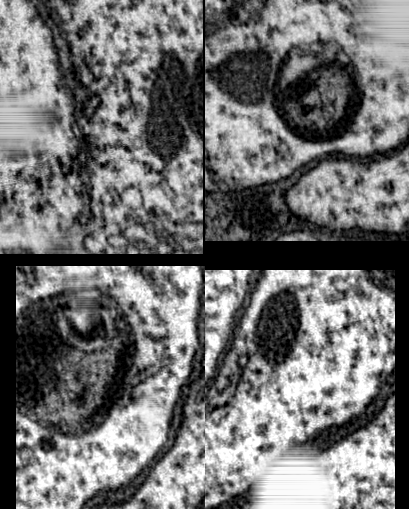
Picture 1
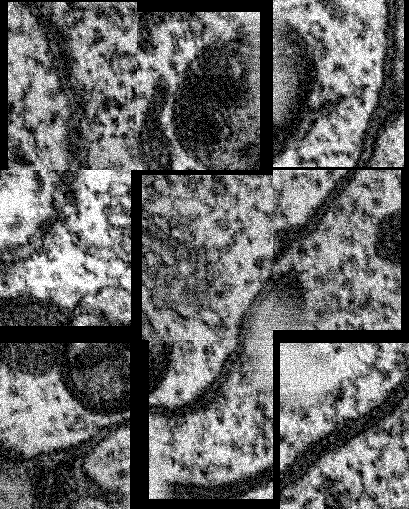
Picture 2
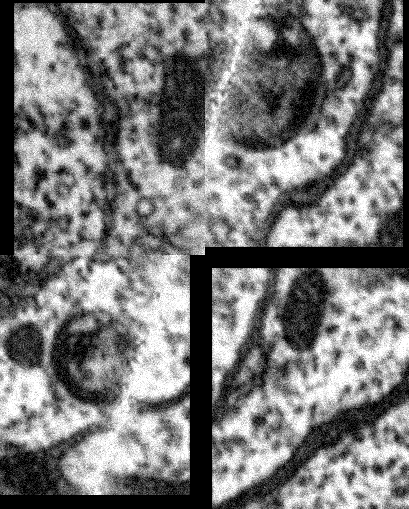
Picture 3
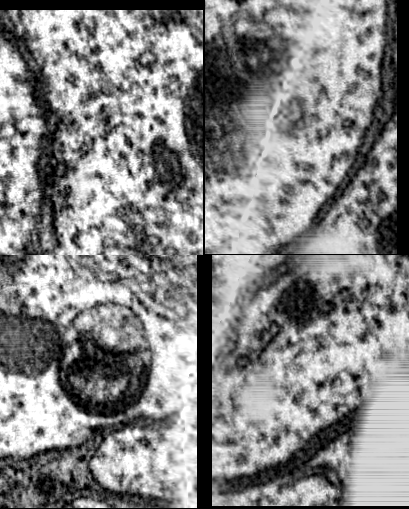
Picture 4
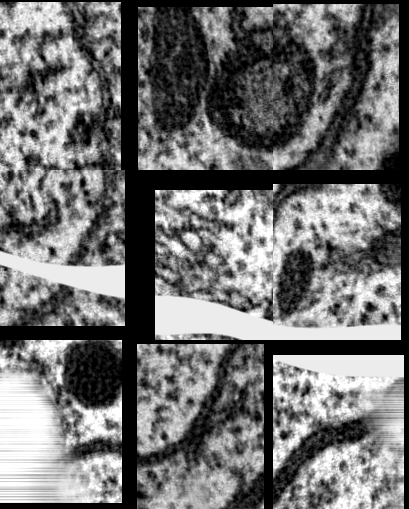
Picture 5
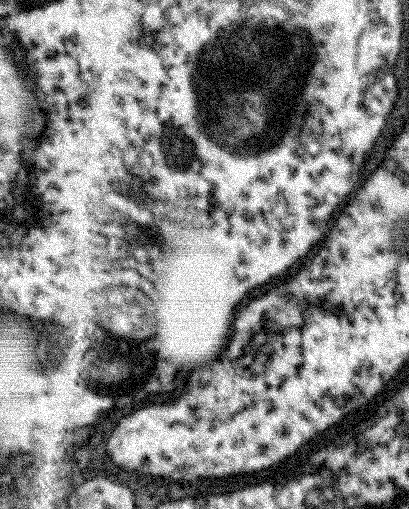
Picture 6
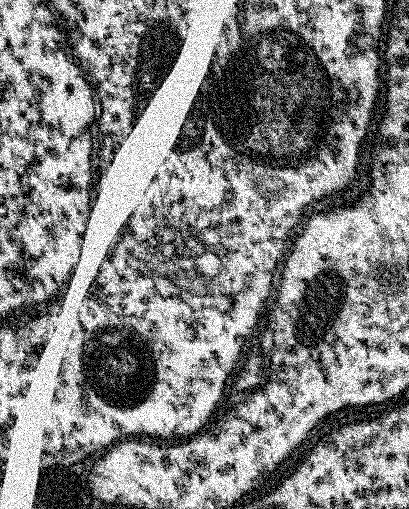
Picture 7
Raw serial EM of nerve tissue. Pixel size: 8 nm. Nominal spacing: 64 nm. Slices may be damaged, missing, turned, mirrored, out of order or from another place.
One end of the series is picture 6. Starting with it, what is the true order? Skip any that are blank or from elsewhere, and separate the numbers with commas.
6, 4, 2, 1, 3, 7, 5

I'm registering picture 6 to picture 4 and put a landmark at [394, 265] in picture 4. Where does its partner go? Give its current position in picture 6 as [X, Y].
[386, 268]

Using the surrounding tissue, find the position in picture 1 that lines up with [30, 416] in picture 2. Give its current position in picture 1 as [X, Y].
[241, 145]

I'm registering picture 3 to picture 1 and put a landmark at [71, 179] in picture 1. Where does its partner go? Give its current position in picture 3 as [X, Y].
[83, 192]

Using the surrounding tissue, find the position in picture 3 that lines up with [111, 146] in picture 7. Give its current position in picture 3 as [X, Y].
[138, 164]

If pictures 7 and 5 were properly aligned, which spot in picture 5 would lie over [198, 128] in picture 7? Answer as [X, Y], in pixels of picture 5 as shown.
[184, 113]

